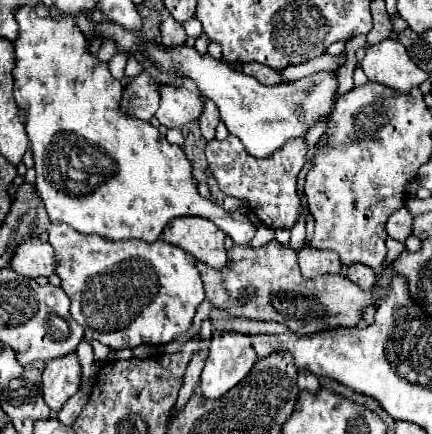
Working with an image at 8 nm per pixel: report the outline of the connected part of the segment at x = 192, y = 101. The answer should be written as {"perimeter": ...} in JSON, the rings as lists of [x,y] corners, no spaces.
{"perimeter":[[[170,87],[160,89],[160,105],[156,111],[156,119],[160,125],[174,129],[182,127],[188,121],[198,119],[202,113],[202,101],[198,93],[192,93],[184,87]]]}

